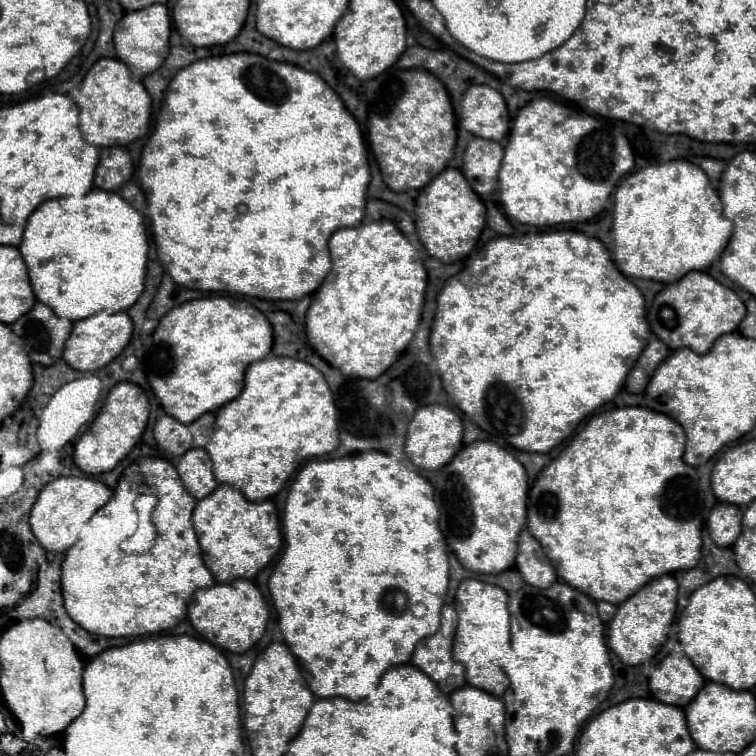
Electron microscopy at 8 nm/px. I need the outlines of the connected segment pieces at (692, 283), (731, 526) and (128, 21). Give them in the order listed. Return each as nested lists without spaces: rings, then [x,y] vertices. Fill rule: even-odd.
[[[688,271],[682,279],[668,283],[648,307],[648,323],[658,339],[662,339],[668,347],[676,349],[688,345],[698,353],[706,353],[714,339],[722,333],[734,331],[746,309],[738,295],[714,281],[710,275],[702,271]]]
[[[718,503],[708,515],[710,539],[720,547],[730,547],[742,531],[740,509],[730,503]]]
[[[154,3],[150,7],[128,11],[116,25],[114,31],[114,47],[118,57],[130,67],[134,75],[149,75],[158,70],[166,59],[169,49],[169,37],[172,19],[166,5]]]

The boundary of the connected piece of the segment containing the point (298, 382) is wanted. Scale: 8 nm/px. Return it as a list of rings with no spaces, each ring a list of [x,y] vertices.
[[[264,357],[248,367],[242,395],[218,411],[214,433],[206,445],[206,451],[210,453],[218,481],[240,489],[250,501],[262,501],[277,494],[304,459],[326,456],[338,447],[338,421],[333,393],[318,369],[290,357]]]

